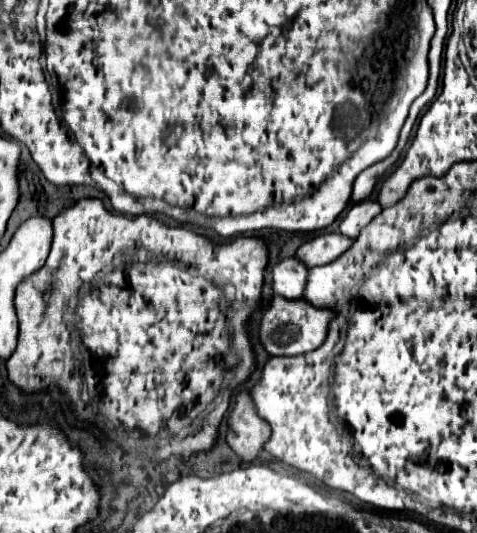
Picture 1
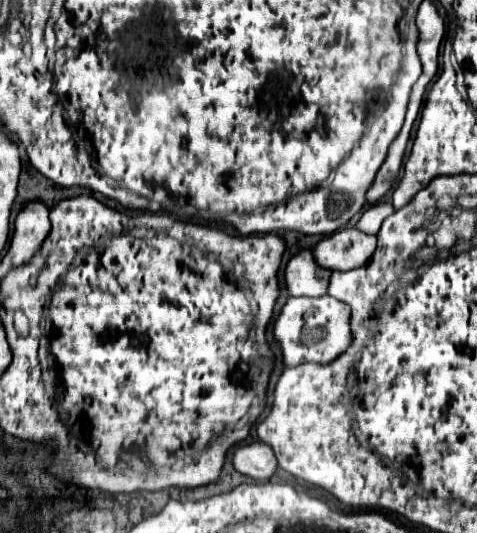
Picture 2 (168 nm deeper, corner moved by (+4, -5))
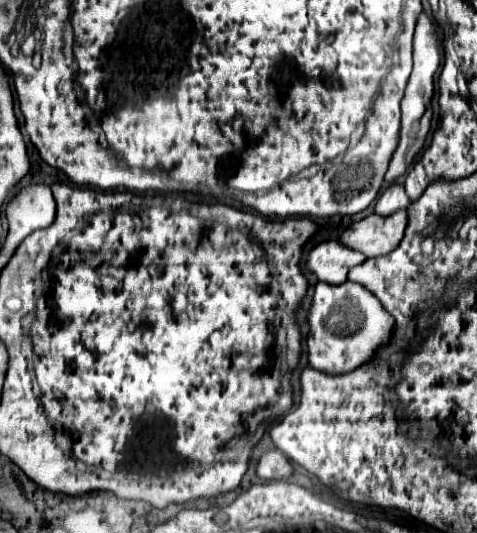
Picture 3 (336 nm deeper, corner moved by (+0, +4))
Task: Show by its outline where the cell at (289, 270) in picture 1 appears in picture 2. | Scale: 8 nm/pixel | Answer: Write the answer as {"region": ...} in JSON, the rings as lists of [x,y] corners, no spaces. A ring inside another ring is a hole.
{"region":[[[312,251],[294,255],[286,265],[286,285],[292,297],[322,297],[328,291],[332,269],[316,265]]]}

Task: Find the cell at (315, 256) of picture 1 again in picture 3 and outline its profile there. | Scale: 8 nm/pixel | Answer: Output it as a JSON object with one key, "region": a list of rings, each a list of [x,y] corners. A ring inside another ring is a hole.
{"region":[[[394,212],[392,216],[376,216],[370,214],[368,218],[362,218],[358,222],[352,222],[348,228],[344,228],[338,236],[340,244],[346,248],[362,252],[366,258],[386,256],[400,244],[406,228],[406,216],[402,212]]]}

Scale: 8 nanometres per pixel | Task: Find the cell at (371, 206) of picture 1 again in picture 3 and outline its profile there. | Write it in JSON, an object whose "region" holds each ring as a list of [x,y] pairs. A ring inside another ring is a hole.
{"region":[[[392,184],[376,200],[374,212],[378,216],[390,216],[390,214],[394,214],[398,210],[404,210],[408,204],[410,204],[410,200],[408,200],[408,196],[404,192],[404,186],[402,184]]]}

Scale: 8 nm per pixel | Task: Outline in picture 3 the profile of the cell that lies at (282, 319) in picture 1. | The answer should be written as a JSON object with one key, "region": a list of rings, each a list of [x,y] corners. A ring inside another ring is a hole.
{"region":[[[318,282],[308,312],[308,326],[308,364],[326,372],[350,372],[368,362],[380,344],[388,342],[394,320],[368,290],[360,288],[360,284],[344,282],[332,286]]]}

